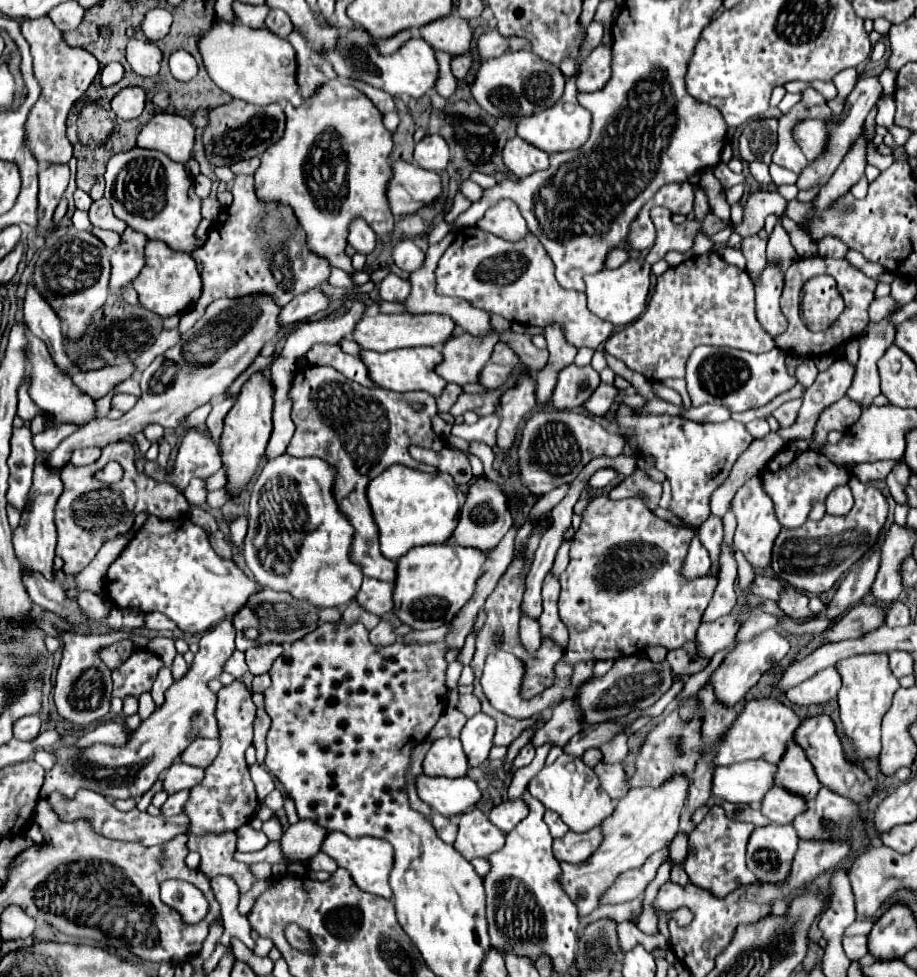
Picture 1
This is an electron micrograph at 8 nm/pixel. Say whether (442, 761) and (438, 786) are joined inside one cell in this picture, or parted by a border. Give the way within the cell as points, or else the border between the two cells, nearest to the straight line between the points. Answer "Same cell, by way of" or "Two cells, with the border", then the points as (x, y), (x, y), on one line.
Two cells, with the border (424, 773), (430, 777), (447, 777), (451, 779), (456, 777), (467, 776)

